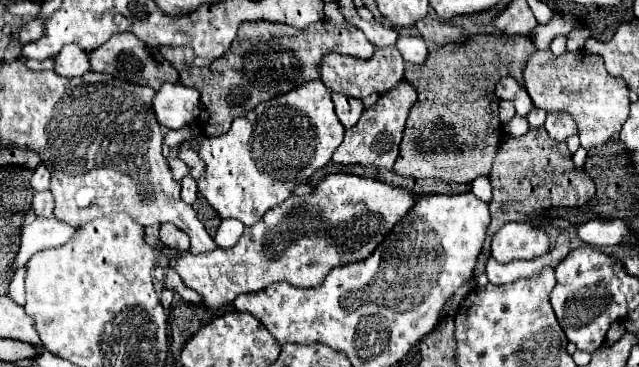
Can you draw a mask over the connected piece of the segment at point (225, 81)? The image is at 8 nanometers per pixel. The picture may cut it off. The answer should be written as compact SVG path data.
M262 19L244 21L238 27L238 35L230 49L220 59L216 59L210 67L184 71L180 75L180 83L200 91L198 125L208 137L218 137L230 129L236 117L246 115L258 103L288 93L306 81L318 79L320 59L330 51L368 59L372 57L374 45L354 25L316 21L306 29L296 29L284 23L268 23Z

